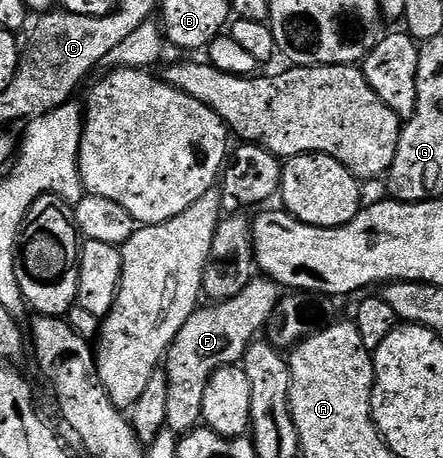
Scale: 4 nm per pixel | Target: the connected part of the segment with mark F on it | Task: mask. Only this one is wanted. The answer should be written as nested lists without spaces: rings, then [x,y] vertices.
[[[267,277],[252,280],[238,297],[213,302],[212,307],[201,306],[178,329],[178,337],[168,347],[166,356],[166,427],[173,433],[196,430],[202,423],[202,396],[214,373],[223,367],[237,366],[257,338],[256,330],[267,328],[268,320],[280,304],[282,291]]]

